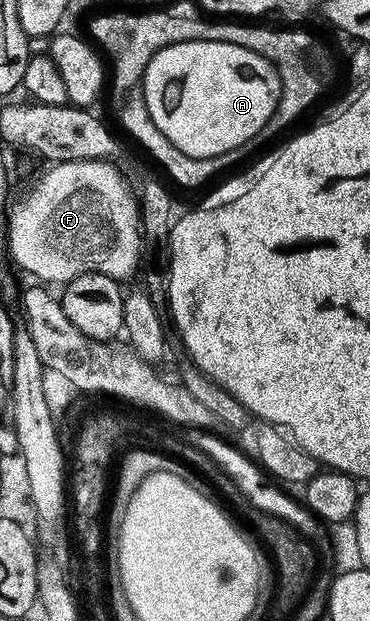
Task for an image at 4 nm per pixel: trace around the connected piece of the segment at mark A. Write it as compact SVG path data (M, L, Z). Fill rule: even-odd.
M220 39L175 43L158 51L147 63L147 71L141 76L140 96L145 98L147 111L167 135L167 139L185 157L214 157L223 155L243 143L247 143L271 119L281 98L281 75L277 66L247 47L227 43Z

